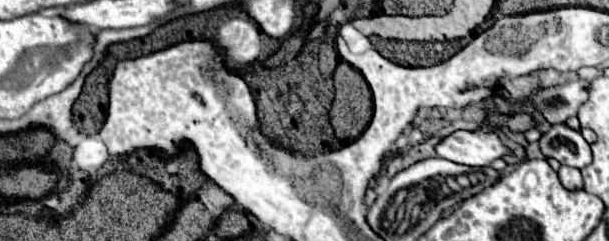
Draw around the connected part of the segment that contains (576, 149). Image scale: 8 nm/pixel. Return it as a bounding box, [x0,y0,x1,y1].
[539,123,591,169]

